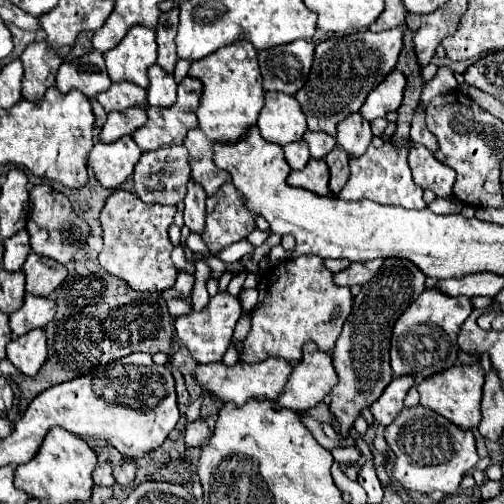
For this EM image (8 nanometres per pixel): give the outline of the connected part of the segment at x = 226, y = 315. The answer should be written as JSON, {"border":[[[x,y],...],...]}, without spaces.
{"border":[[[220,291],[214,297],[210,297],[206,309],[200,309],[200,311],[190,309],[186,315],[176,317],[174,329],[176,329],[178,339],[190,349],[192,357],[198,363],[216,363],[216,361],[222,361],[222,357],[230,345],[234,325],[240,319],[240,315],[242,315],[240,301],[234,295],[230,295],[228,291]]]}

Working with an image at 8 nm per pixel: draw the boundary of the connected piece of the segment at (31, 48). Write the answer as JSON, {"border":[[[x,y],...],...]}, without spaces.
{"border":[[[34,41],[26,47],[20,61],[24,65],[22,97],[28,101],[40,101],[44,91],[56,83],[56,71],[60,67],[60,55],[48,47],[46,41]]]}

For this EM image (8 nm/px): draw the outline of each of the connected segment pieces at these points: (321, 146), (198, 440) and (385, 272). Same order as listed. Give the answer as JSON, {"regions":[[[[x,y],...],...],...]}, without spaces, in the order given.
{"regions":[[[[306,131],[304,141],[310,145],[310,157],[314,159],[322,159],[336,145],[336,139],[322,131]]],[[[202,419],[188,423],[184,429],[184,441],[188,447],[200,447],[206,443],[208,437],[210,437],[210,427]]],[[[386,259],[372,281],[364,283],[360,295],[354,299],[352,313],[346,319],[342,335],[332,351],[338,383],[332,389],[330,413],[340,425],[338,435],[342,441],[350,437],[350,429],[354,429],[354,421],[362,415],[362,409],[370,407],[382,395],[382,389],[392,381],[388,353],[392,325],[400,313],[404,313],[404,309],[408,309],[408,305],[424,291],[424,281],[424,273],[414,263],[406,259]]]]}

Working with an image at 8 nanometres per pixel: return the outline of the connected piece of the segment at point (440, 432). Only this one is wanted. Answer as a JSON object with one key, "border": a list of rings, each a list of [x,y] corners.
{"border":[[[422,405],[404,407],[386,427],[384,437],[396,457],[392,475],[408,491],[442,491],[444,495],[454,495],[460,489],[462,477],[478,463],[472,431],[452,425],[452,421]]]}

